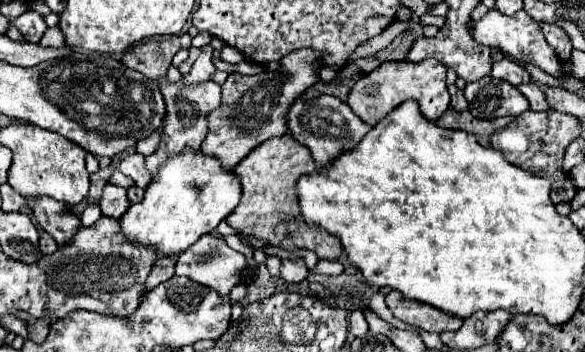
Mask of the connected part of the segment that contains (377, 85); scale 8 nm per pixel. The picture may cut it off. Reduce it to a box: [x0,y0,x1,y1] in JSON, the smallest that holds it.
[347,56,449,126]

